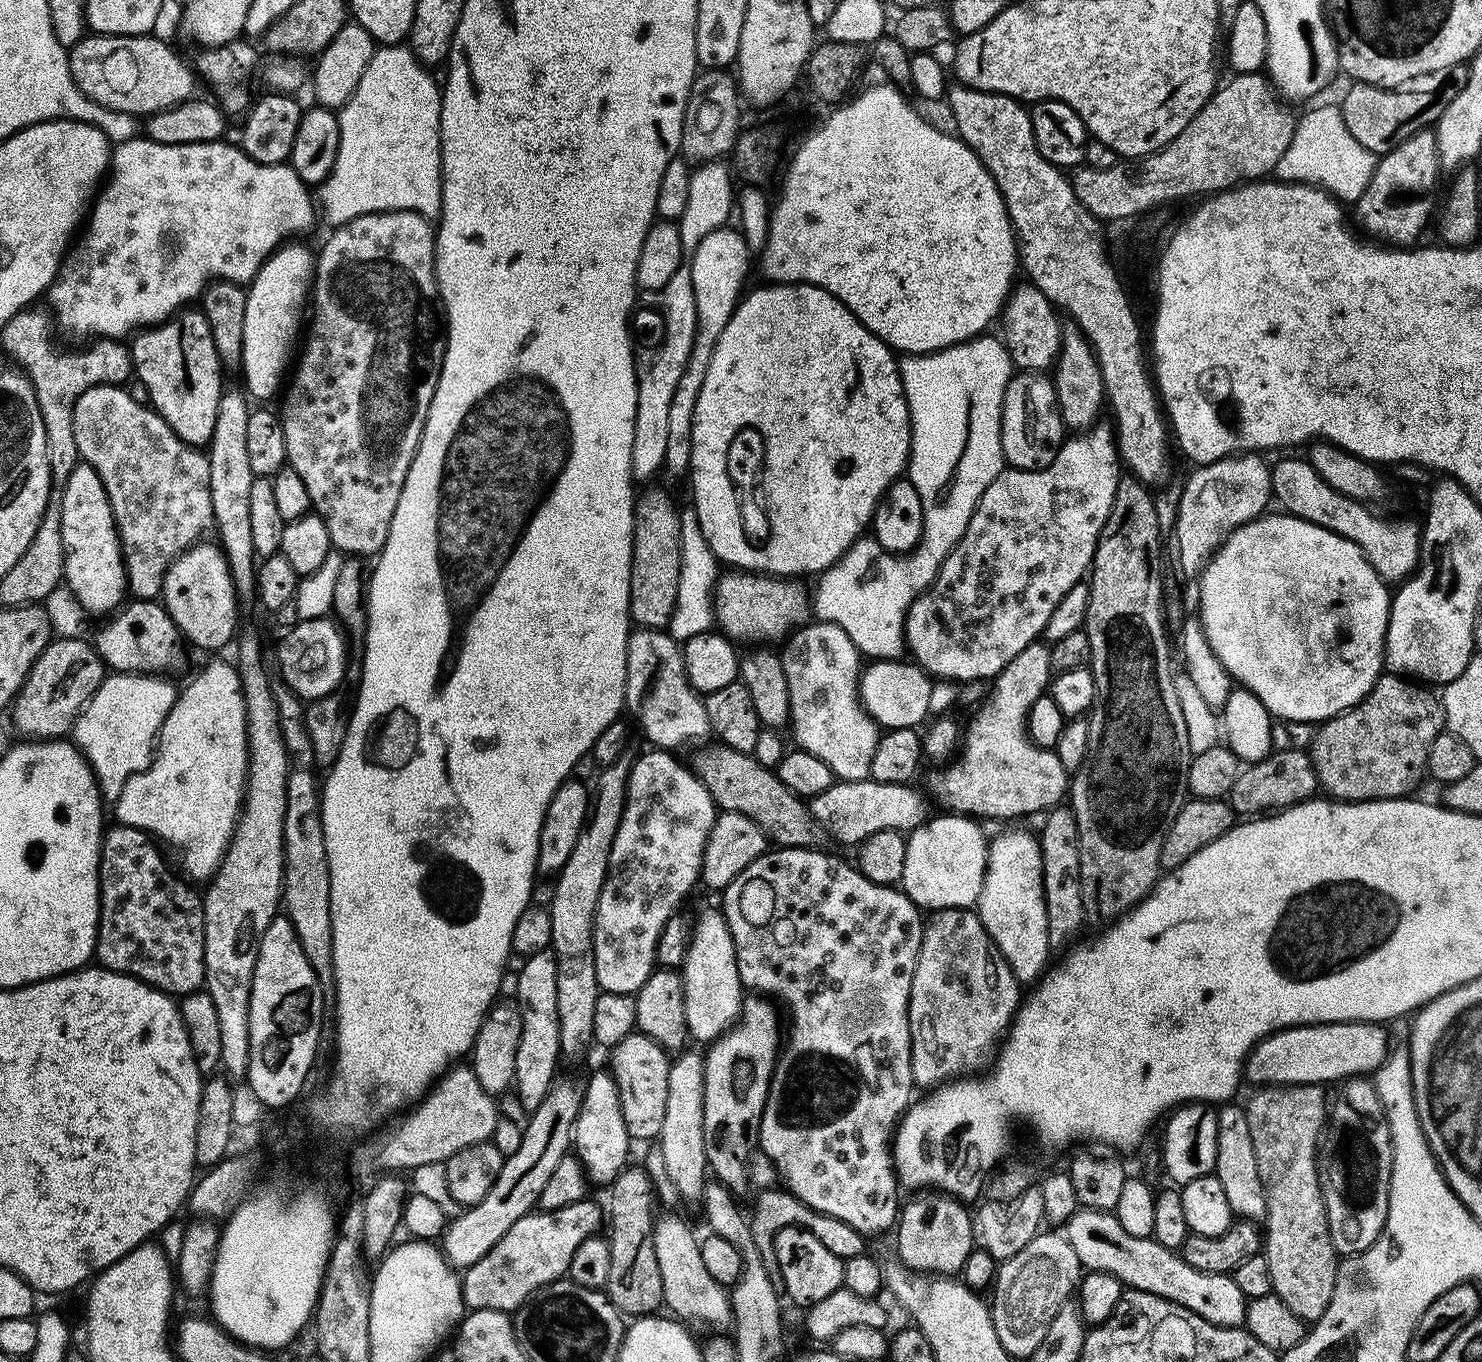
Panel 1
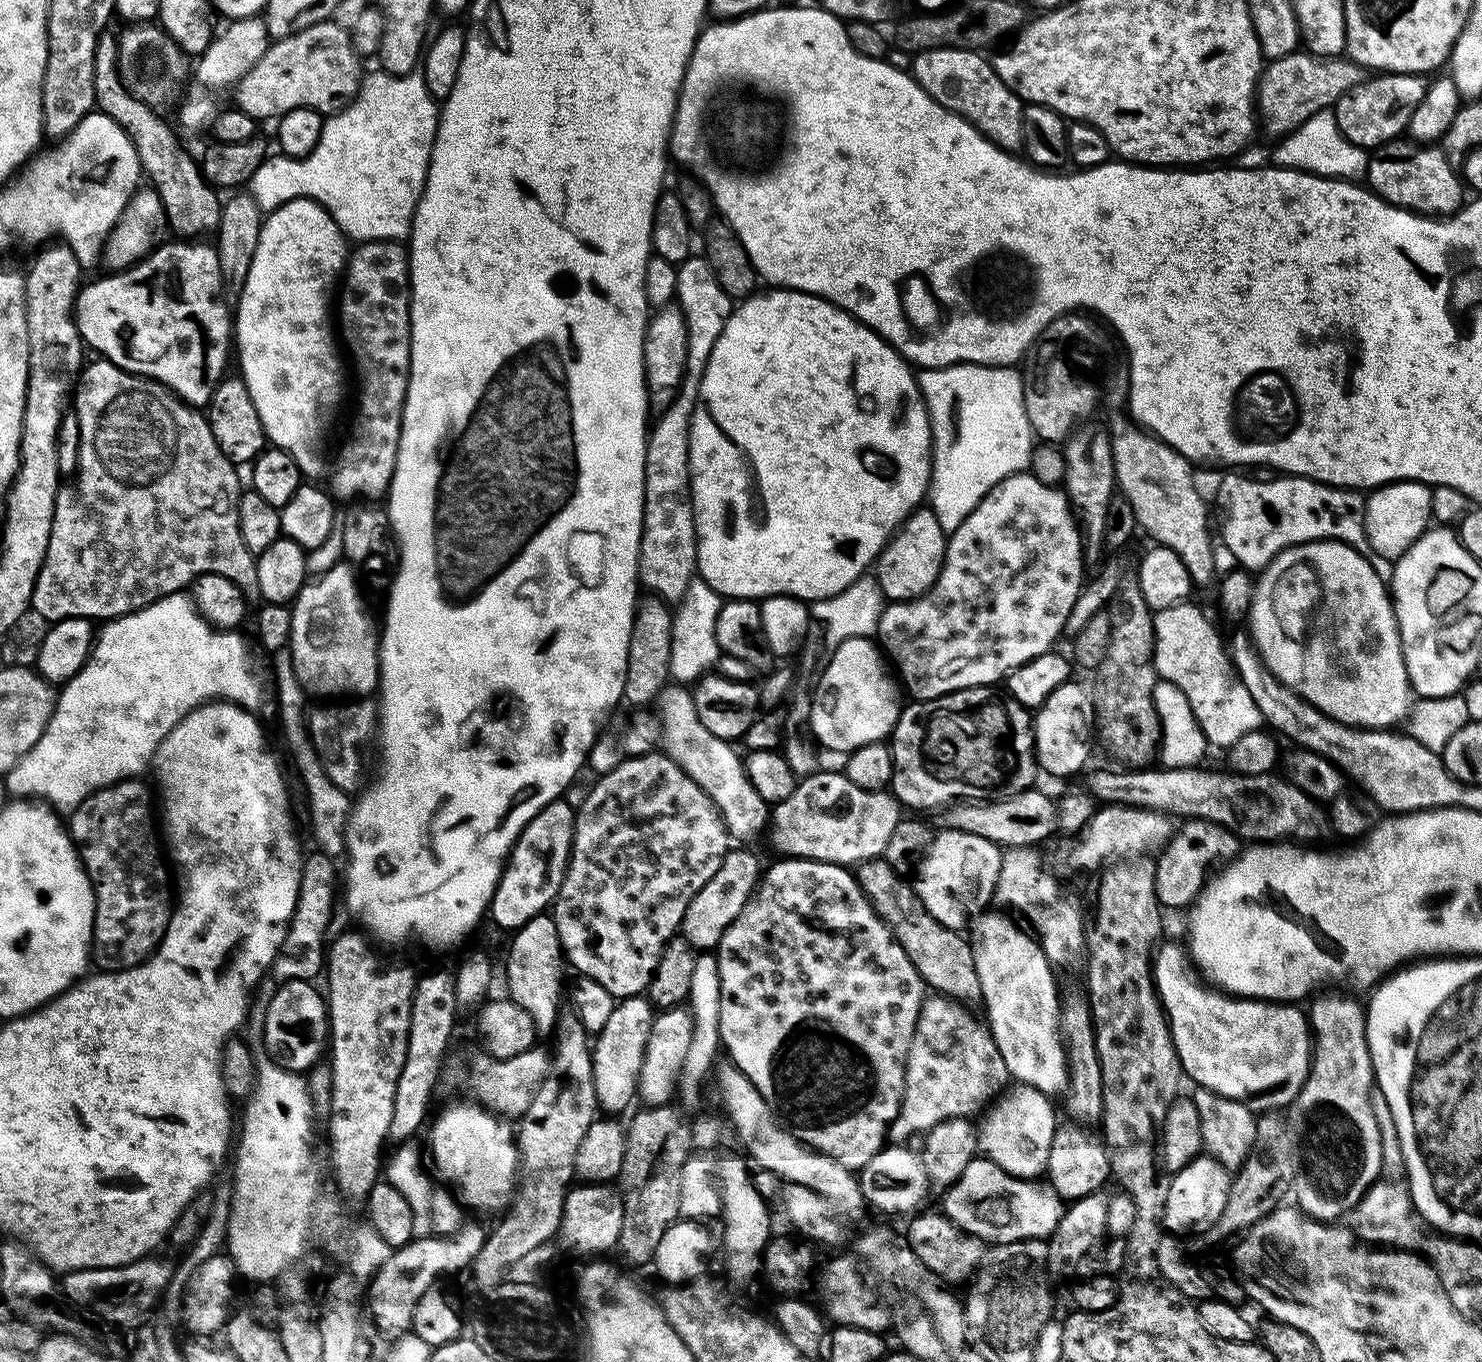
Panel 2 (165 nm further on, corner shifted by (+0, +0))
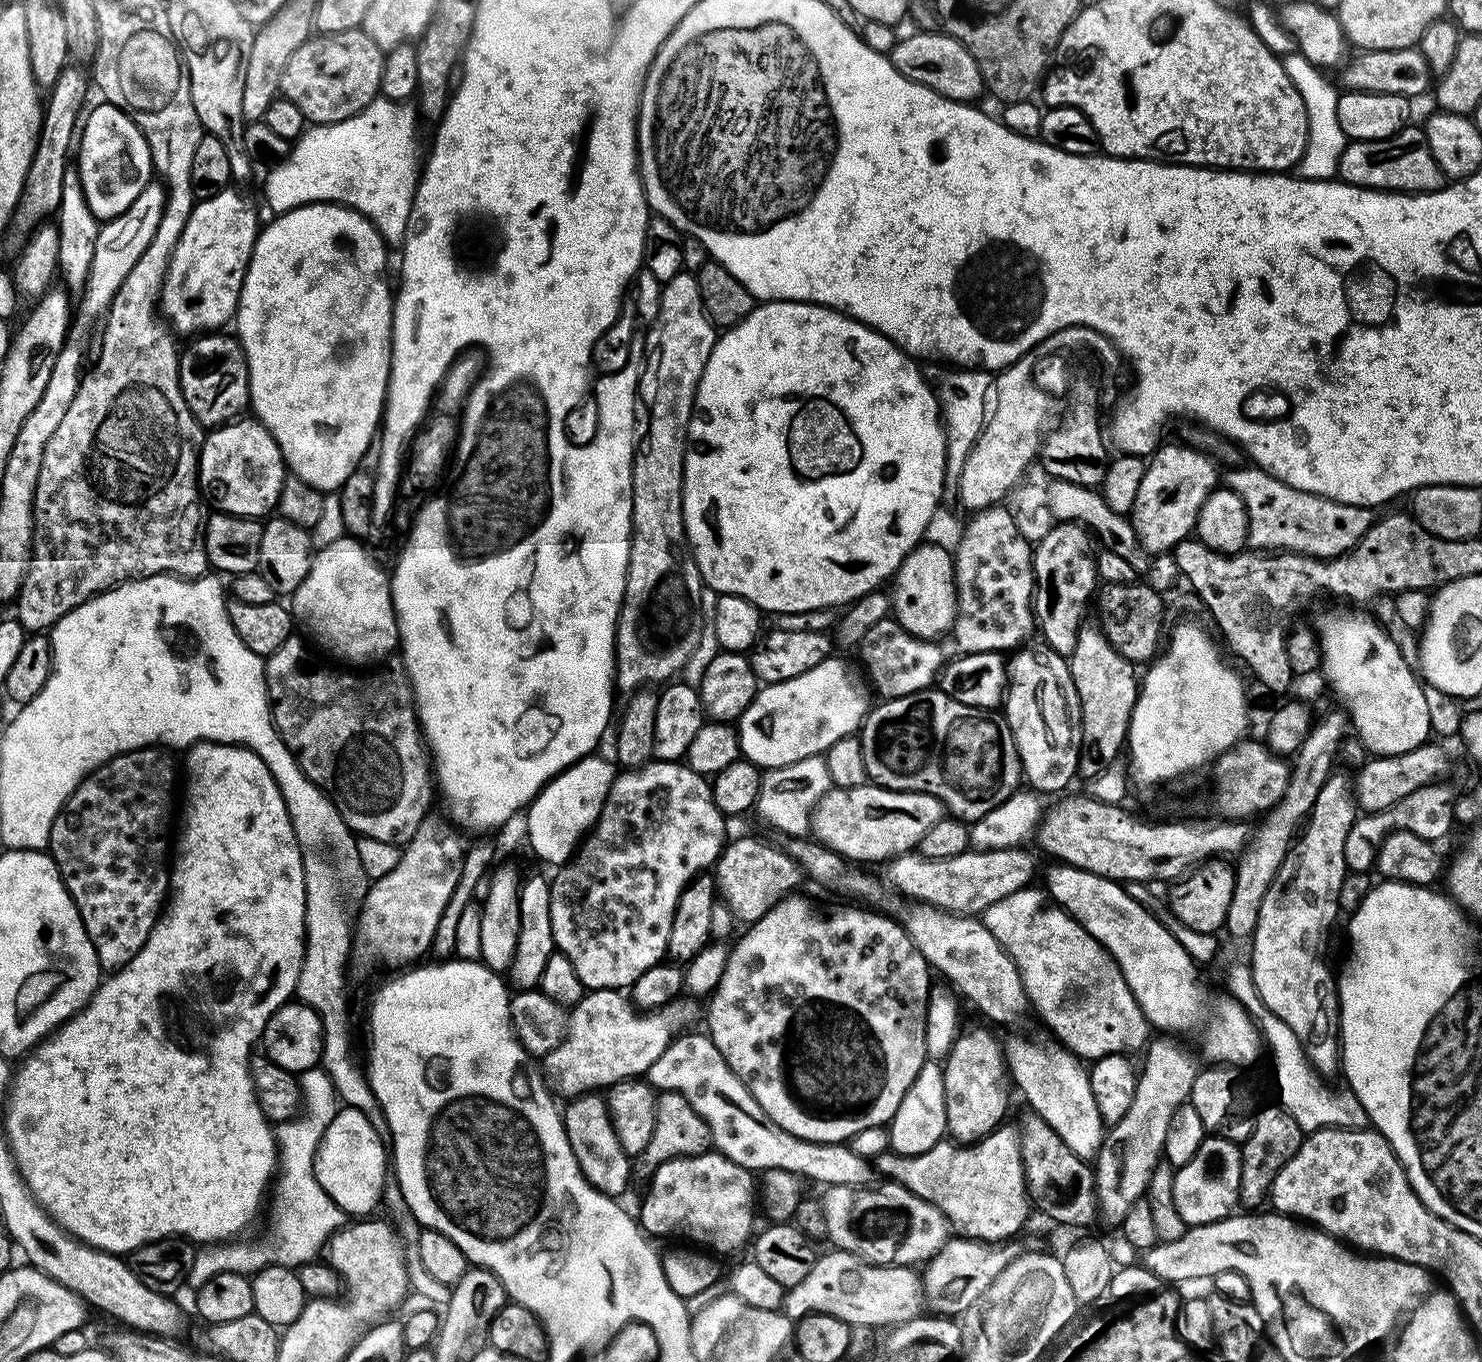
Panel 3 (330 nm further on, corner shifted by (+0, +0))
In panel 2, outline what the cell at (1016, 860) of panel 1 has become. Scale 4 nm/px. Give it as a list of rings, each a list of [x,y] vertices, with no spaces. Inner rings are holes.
[[[985,911],[979,917],[976,940],[972,944],[974,966],[978,970],[982,1005],[988,1011],[986,1023],[992,1032],[994,1042],[1008,1067],[1009,1077],[1021,1084],[1036,1087],[1045,1095],[1056,1098],[1068,1086],[1068,1053],[1063,1036],[1060,1035],[1061,993],[1056,993],[1056,976],[1053,965],[1040,948],[1035,935],[1023,932],[1003,911]]]

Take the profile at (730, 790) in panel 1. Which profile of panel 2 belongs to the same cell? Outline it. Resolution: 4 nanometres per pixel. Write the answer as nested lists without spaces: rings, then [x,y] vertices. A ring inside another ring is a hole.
[[[883,858],[863,860],[855,865],[854,875],[873,910],[892,927],[894,938],[902,950],[906,950],[906,958],[914,962],[914,970],[918,970],[920,979],[933,993],[961,1002],[981,999],[972,944],[964,941],[957,929],[947,928],[930,914],[915,887],[905,877],[899,876]]]

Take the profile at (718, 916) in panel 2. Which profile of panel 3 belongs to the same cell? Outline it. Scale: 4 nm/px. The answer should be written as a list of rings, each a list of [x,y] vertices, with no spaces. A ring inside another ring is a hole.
[[[752,836],[725,843],[714,865],[716,892],[723,907],[732,913],[744,926],[751,926],[776,905],[782,897],[795,893],[802,881],[800,865],[781,847],[771,848]],[[724,899],[724,900],[723,900]]]

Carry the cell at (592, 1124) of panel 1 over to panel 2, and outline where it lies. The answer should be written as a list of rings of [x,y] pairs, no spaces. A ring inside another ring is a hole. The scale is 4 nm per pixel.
[[[647,995],[625,996],[617,1003],[614,1014],[610,1014],[606,1026],[602,1026],[602,1030],[595,1033],[592,1044],[594,1094],[597,1105],[603,1111],[604,1108],[608,1111],[605,1113],[620,1114],[616,1112],[624,1111],[627,1113],[633,1107],[632,1099],[635,1101],[638,1096],[642,1058],[646,1042],[652,1033],[653,1019],[654,1009]]]

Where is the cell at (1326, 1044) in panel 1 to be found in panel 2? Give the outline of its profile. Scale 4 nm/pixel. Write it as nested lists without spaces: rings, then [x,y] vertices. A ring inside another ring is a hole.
[[[1161,943],[1155,949],[1152,962],[1152,978],[1156,981],[1156,995],[1160,997],[1160,1004],[1164,1008],[1164,1015],[1168,1018],[1168,1028],[1172,1031],[1172,1041],[1176,1047],[1176,1053],[1180,1059],[1180,1067],[1183,1075],[1193,1080],[1193,1085],[1205,1088],[1211,1092],[1222,1094],[1226,1098],[1234,1098],[1242,1102],[1253,1112],[1275,1112],[1284,1110],[1284,1107],[1295,1105],[1296,1095],[1302,1090],[1302,1086],[1308,1077],[1308,1071],[1312,1069],[1312,1049],[1314,1047],[1314,1037],[1310,1031],[1308,1017],[1303,1011],[1299,1012],[1299,1007],[1293,1006],[1288,1002],[1269,1002],[1266,1000],[1254,1000],[1251,998],[1237,998],[1231,994],[1225,994],[1215,987],[1209,986],[1198,975],[1197,969],[1190,963],[1190,957],[1183,947],[1176,944]]]

